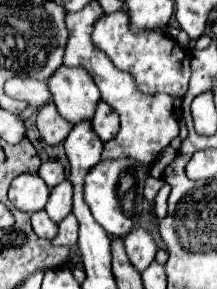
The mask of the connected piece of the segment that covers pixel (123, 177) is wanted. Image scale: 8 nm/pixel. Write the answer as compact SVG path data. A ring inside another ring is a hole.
M101 159L87 171L83 181L83 199L89 205L93 219L107 233L123 237L131 231L143 211L143 187L149 175L149 167L135 159Z

